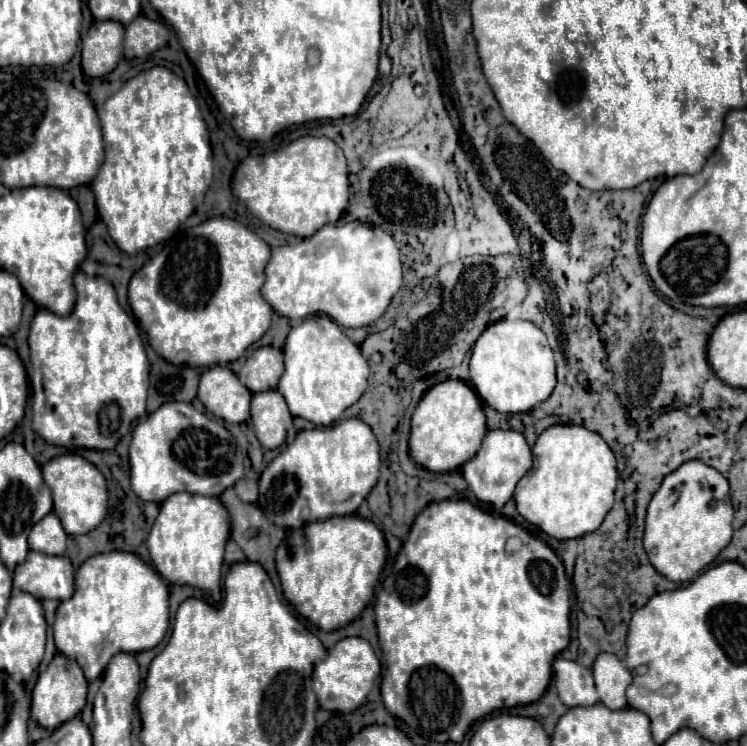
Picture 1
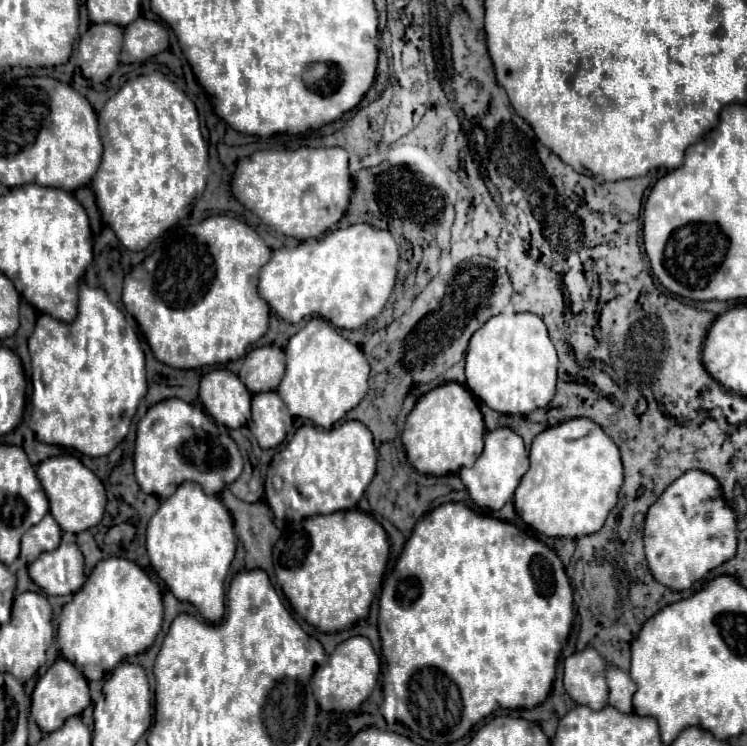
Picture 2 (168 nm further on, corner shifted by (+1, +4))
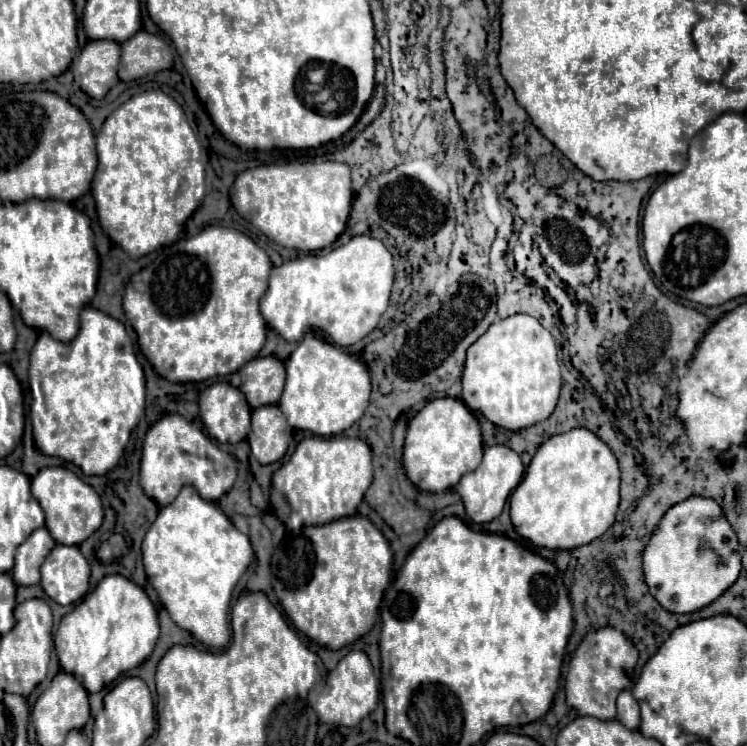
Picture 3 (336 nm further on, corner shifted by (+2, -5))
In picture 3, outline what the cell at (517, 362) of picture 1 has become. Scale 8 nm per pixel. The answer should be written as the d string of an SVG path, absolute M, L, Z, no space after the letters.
M515 314L493 322L493 326L469 346L461 385L463 402L499 428L523 430L543 422L553 412L562 388L553 336L539 320L527 314Z

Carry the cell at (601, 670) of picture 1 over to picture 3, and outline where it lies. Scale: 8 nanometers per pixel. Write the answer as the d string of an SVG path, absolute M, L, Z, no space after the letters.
M623 690L617 696L617 720L623 726L629 726L631 730L637 730L639 728L639 704L631 696L629 690Z

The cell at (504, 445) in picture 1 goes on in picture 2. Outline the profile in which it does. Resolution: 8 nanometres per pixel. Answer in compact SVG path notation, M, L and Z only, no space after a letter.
M496 429L486 433L484 439L484 451L478 457L478 461L470 469L460 469L460 479L466 485L472 501L478 507L498 511L504 507L504 503L514 495L520 479L528 471L528 453L524 447L522 437L518 437L512 429Z

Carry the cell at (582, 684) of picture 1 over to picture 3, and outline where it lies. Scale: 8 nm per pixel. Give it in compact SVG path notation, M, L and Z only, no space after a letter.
M601 628L597 632L589 632L579 644L565 680L567 704L573 706L581 716L593 716L601 720L615 718L615 698L621 690L631 686L627 674L633 672L637 662L637 650L629 642L629 638L615 628Z

